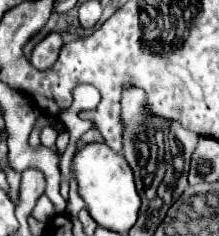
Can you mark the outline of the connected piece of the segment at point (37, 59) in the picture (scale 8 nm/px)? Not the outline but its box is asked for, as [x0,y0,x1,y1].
[32,33,63,71]

